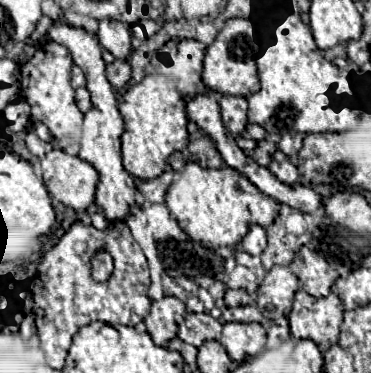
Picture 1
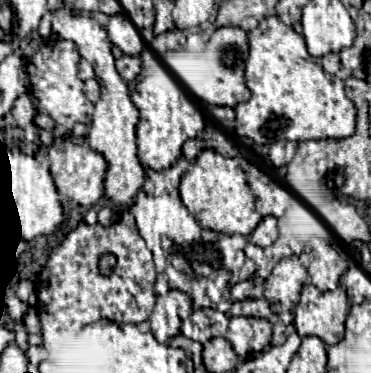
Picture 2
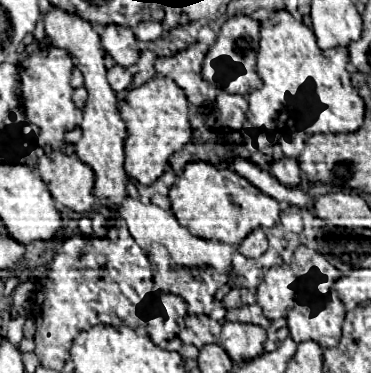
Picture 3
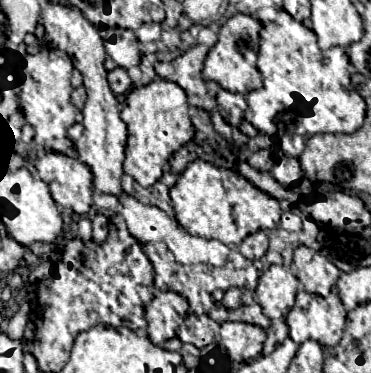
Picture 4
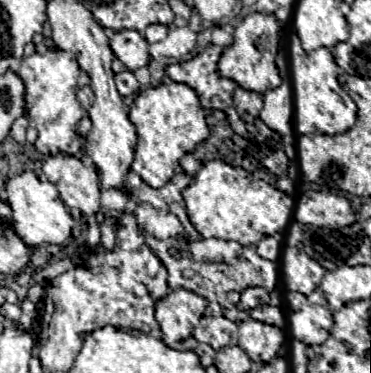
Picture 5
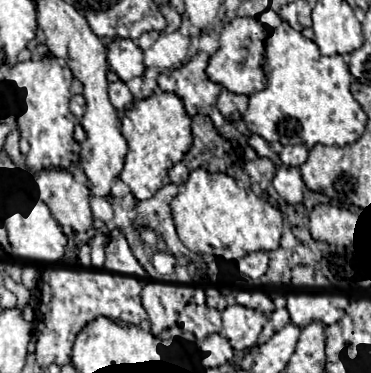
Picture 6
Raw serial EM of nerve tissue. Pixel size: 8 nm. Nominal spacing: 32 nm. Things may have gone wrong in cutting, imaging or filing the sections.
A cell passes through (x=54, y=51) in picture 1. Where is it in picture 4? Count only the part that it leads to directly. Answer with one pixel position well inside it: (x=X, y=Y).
(x=45, y=79)

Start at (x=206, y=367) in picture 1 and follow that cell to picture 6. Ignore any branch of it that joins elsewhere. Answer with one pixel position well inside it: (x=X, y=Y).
(x=216, y=352)

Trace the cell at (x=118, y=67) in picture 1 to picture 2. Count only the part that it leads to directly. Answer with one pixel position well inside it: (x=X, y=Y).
(x=129, y=67)

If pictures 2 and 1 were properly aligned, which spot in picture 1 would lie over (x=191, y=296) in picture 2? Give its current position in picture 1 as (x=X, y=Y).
(x=185, y=301)

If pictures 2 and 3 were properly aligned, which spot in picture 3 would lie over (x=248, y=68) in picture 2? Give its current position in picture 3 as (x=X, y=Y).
(x=259, y=58)

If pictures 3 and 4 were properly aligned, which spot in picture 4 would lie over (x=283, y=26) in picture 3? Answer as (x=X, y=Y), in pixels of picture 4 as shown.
(x=283, y=26)

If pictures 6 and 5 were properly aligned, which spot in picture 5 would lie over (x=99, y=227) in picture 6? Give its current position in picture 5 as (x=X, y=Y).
(x=109, y=213)

